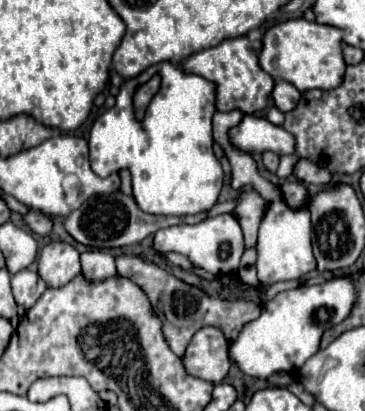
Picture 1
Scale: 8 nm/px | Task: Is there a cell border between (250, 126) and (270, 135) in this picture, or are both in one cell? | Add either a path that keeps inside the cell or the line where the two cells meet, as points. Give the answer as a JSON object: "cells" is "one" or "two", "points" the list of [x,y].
{"cells":"one","points":[[260,131]]}

